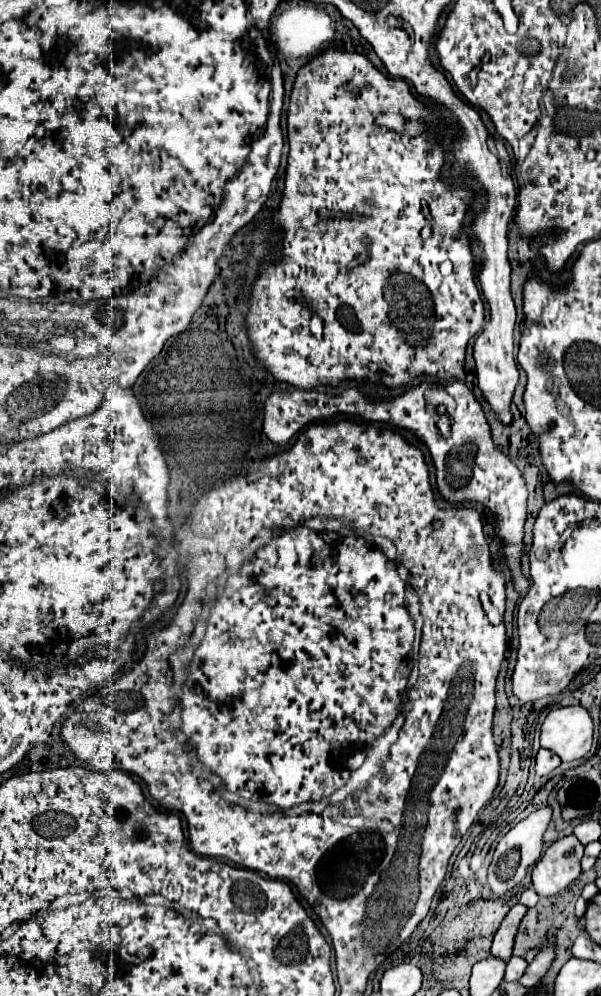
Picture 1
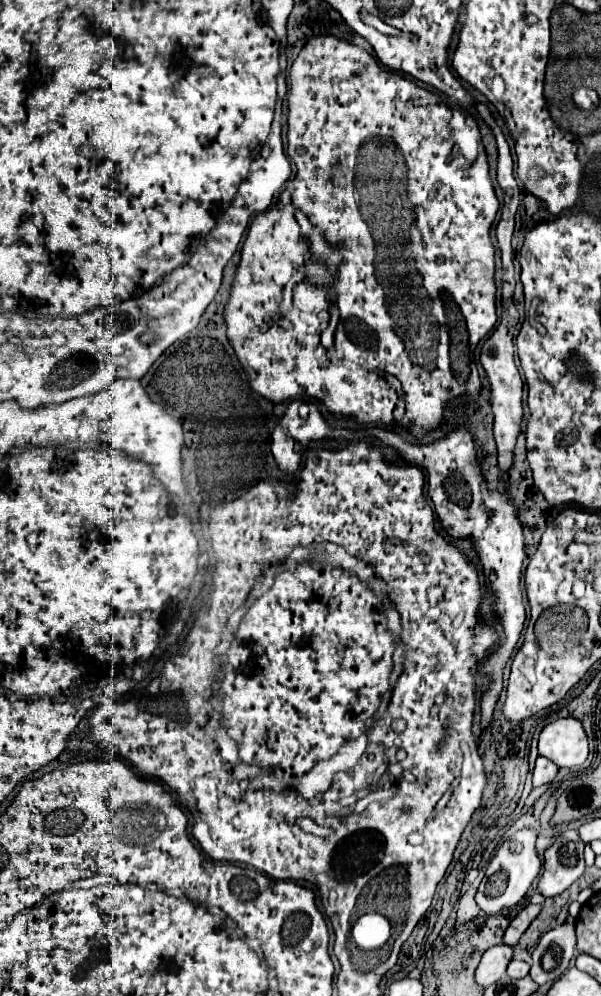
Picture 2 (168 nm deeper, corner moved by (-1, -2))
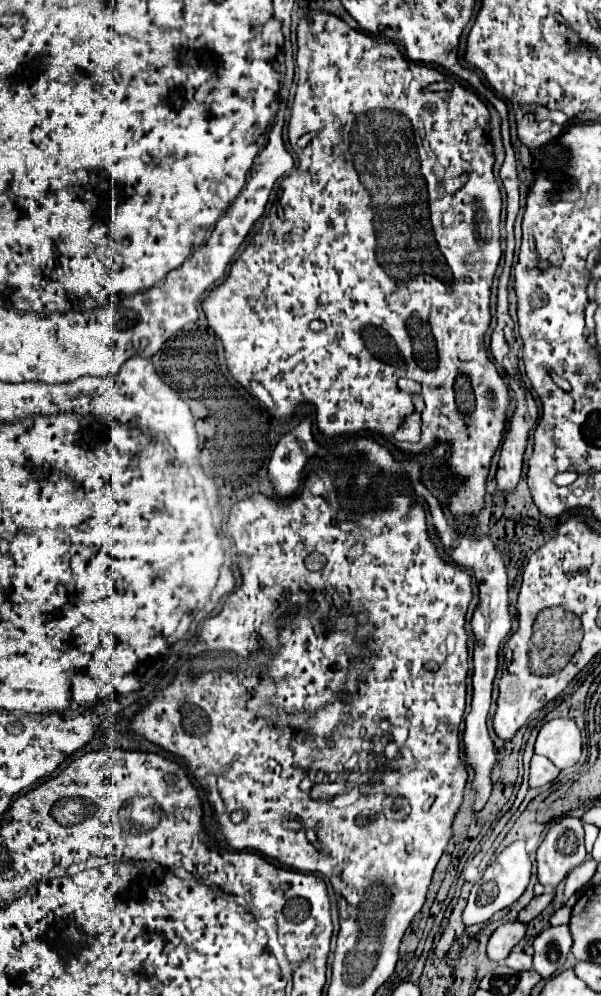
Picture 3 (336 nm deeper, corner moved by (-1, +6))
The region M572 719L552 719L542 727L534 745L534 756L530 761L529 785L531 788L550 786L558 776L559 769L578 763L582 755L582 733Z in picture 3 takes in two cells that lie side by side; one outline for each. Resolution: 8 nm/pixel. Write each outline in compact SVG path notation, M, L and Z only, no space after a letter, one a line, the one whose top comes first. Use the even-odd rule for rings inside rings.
M552 719L542 727L534 745L534 754L543 755L559 769L578 763L582 755L582 733L572 719Z
M534 754L530 761L529 785L531 788L540 788L550 786L558 776L558 767L543 757L543 755Z

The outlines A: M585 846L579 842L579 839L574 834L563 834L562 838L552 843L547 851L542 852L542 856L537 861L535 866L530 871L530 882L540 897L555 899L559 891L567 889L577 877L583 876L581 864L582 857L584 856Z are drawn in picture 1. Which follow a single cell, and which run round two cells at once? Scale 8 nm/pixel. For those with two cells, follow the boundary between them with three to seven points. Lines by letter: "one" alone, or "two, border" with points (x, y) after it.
A: one

